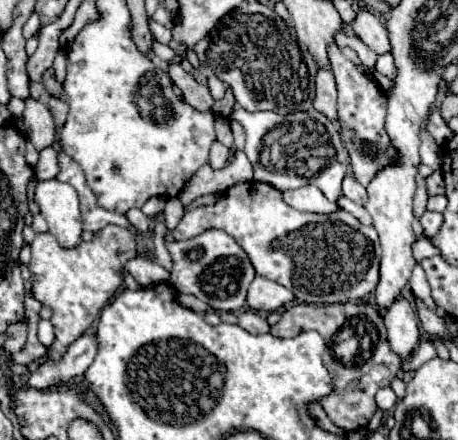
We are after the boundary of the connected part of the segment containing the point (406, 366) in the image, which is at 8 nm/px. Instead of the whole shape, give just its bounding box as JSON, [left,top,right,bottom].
[401,340,437,372]

